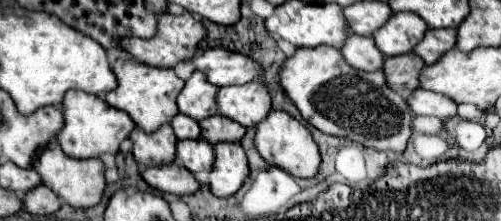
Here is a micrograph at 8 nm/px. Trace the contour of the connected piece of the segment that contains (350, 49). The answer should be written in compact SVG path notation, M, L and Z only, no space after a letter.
M351 34L345 46L341 48L345 60L355 68L363 72L375 72L383 68L385 56L379 48L375 48L375 40L371 36L357 36Z

